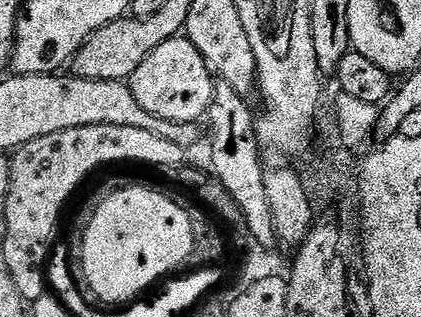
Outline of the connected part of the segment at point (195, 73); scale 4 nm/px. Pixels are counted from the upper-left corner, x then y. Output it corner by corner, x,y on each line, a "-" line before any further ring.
177,37
162,41
162,45
158,45
158,49
154,49
138,69
134,69
130,86
134,101
138,101
146,113
154,113
154,117
162,117
166,121
196,123
207,116
214,76
192,42
186,37

